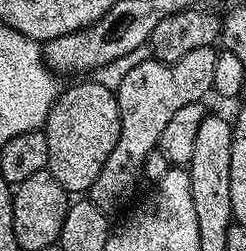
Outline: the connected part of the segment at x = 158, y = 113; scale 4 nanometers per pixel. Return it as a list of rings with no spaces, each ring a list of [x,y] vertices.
[[[215,46],[194,49],[173,63],[162,63],[155,57],[144,57],[133,62],[130,73],[122,77],[122,85],[115,88],[120,110],[120,136],[118,145],[106,157],[102,173],[86,192],[86,197],[98,209],[109,213],[120,211],[136,195],[144,179],[144,162],[152,151],[160,146],[162,129],[166,129],[170,117],[185,105],[199,103],[214,85],[214,61],[218,54]]]

